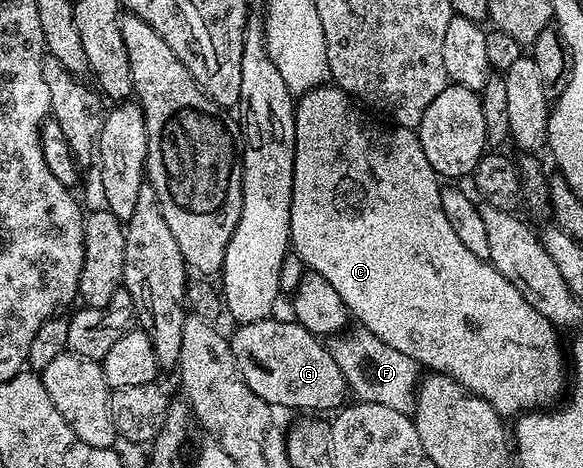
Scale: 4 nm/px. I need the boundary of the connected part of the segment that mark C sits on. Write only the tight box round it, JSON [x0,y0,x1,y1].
[289,83,563,415]

